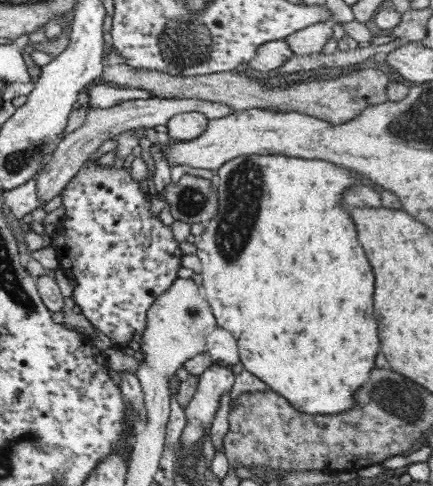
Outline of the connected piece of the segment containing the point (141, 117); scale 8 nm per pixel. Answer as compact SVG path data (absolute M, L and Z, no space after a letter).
M84 91L78 96L78 102L81 107L86 108L86 118L81 127L74 129L71 133L66 134L61 143L56 147L56 151L51 155L50 162L39 171L36 175L38 182L38 194L48 203L55 195L61 193L73 177L82 169L84 162L96 152L100 146L114 136L123 134L130 130L139 128L156 128L160 125L167 125L168 121L179 113L197 111L210 120L222 118L228 114L235 114L238 109L229 107L225 103L214 103L204 101L203 99L166 99L150 96L148 99L133 99L120 102L114 107L100 109L89 105L89 92Z

